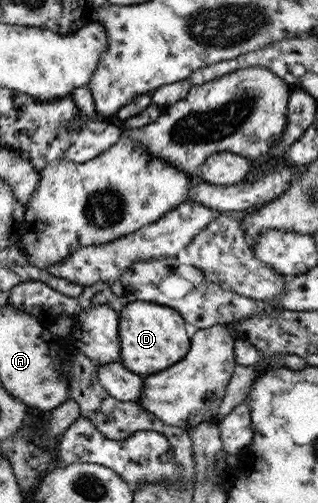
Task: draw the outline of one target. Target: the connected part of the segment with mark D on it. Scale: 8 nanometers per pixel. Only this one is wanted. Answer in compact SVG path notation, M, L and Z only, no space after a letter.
M144 301L128 302L117 312L119 360L126 370L141 376L160 372L176 364L189 349L183 318L173 308Z

